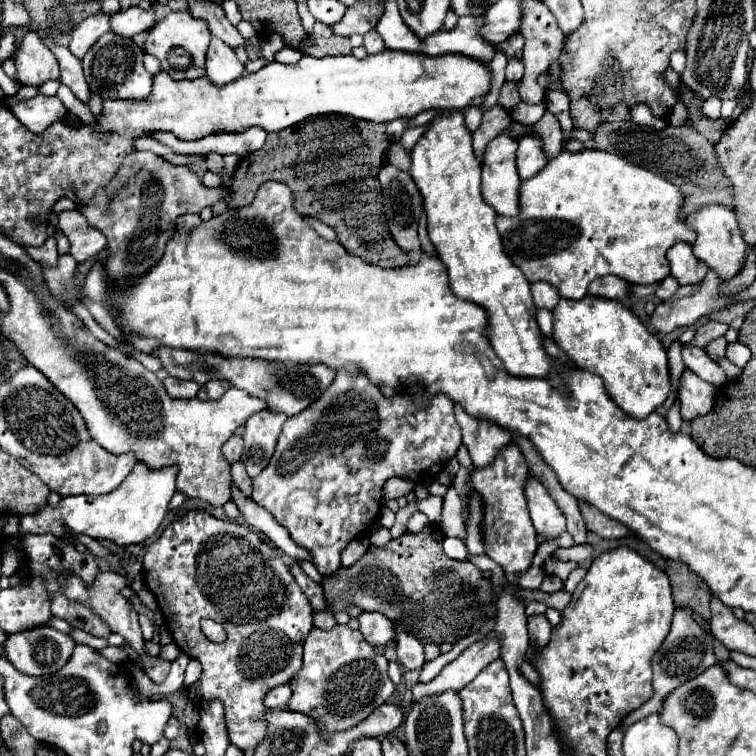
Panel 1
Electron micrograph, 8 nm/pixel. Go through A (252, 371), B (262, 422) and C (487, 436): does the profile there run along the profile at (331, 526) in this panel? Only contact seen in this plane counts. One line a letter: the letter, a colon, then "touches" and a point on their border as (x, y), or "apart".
A: touches (316, 399)
B: touches (274, 450)
C: touches (458, 425)

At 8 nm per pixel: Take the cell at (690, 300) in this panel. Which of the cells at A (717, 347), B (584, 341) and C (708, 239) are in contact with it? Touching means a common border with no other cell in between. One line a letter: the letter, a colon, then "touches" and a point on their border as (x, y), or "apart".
A: apart
B: touches (649, 327)
C: touches (716, 275)

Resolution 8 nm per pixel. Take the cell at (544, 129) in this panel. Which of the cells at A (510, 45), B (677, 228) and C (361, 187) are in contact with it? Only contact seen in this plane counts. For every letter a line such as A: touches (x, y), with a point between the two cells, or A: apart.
A: apart
B: touches (556, 155)
C: apart

